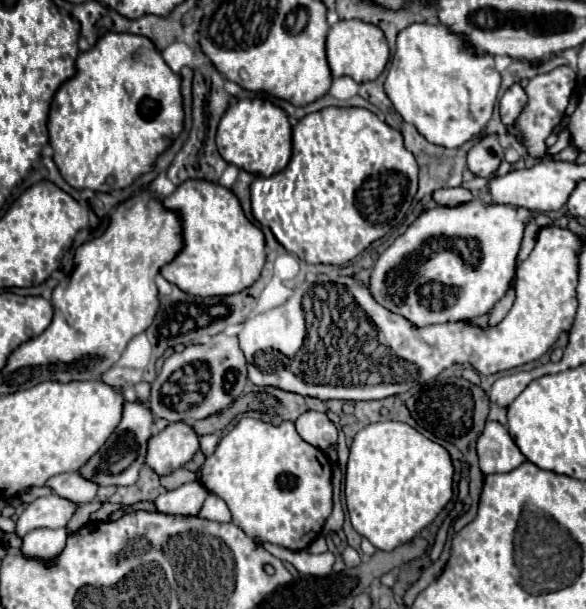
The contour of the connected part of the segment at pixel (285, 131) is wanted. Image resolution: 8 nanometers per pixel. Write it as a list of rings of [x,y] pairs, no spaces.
[[[244,98],[232,104],[220,120],[216,134],[218,152],[222,158],[250,174],[272,176],[280,172],[292,152],[292,126],[288,122],[288,114],[274,106],[266,98]]]

